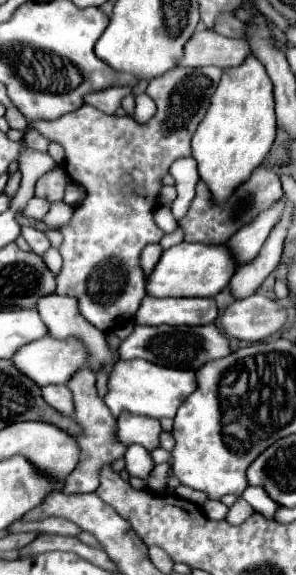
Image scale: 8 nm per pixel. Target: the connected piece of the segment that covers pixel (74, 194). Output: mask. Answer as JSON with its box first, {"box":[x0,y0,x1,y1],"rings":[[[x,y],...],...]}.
{"box":[64,181,86,205],"rings":[[[70,181],[70,185],[66,187],[66,195],[64,195],[64,203],[68,203],[68,205],[80,205],[82,203],[82,197],[84,197],[86,193],[84,193],[84,189],[78,185],[78,183],[74,183],[74,181]]]}

